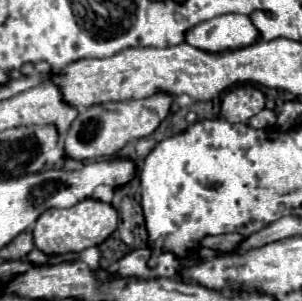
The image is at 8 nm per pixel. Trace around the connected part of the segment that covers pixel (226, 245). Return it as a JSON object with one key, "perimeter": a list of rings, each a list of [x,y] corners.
{"perimeter":[[[230,233],[230,235],[210,235],[206,239],[202,239],[202,245],[200,247],[208,247],[208,249],[214,249],[214,251],[234,251],[236,245],[242,241],[242,235],[240,233]]]}

